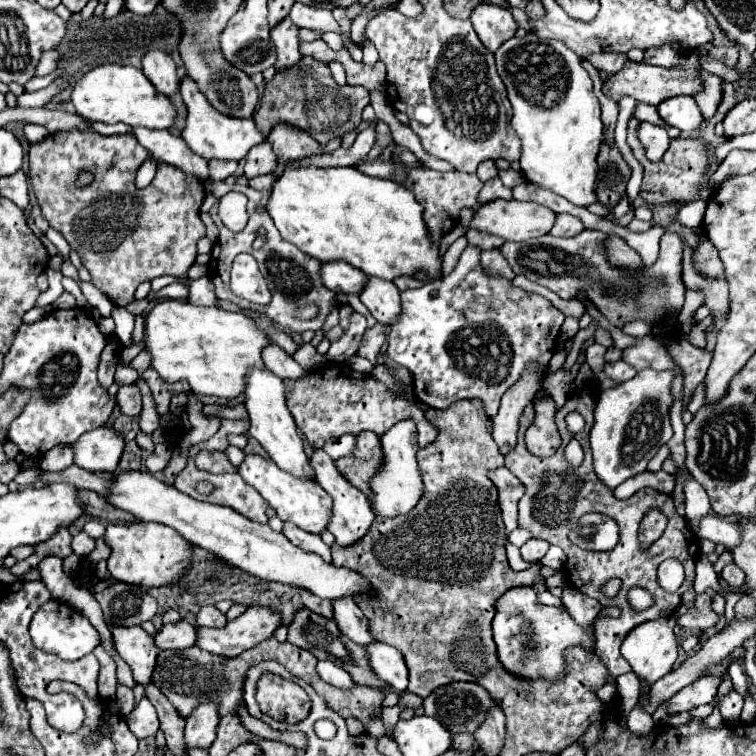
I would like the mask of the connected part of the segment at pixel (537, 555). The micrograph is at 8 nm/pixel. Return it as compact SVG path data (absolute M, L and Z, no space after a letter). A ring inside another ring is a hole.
M528 539L528 541L520 547L522 559L524 559L524 561L530 561L530 563L536 563L536 561L540 561L540 559L546 555L548 547L550 547L550 545L548 545L546 541L542 541L542 539Z

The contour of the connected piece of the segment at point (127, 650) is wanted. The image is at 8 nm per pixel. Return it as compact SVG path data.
M110 627L118 655L130 665L136 683L148 683L154 671L158 647L142 627Z

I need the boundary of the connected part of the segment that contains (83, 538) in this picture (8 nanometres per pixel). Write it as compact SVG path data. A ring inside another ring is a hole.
M83 531L72 538L73 552L80 558L88 556L95 548L96 541Z

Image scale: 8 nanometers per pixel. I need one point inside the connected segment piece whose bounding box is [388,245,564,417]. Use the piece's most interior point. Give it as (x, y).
(466, 336)

